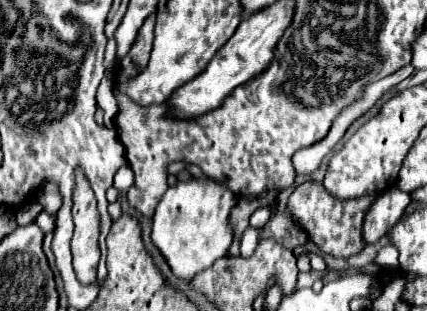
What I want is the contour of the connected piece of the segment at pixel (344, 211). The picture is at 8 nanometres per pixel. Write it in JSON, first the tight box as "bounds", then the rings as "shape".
{"bounds":[286,181,380,259],"shape":[[[306,181],[294,189],[294,193],[288,197],[286,207],[290,221],[296,225],[304,225],[304,233],[308,235],[310,243],[320,247],[322,253],[348,259],[352,255],[358,255],[366,247],[366,241],[362,239],[362,219],[366,217],[366,207],[370,207],[370,203],[378,199],[378,195],[380,193],[372,193],[344,201],[328,193],[322,183]]]}

